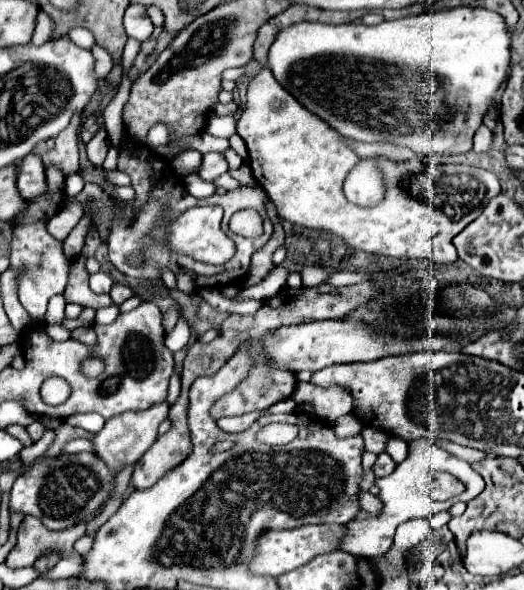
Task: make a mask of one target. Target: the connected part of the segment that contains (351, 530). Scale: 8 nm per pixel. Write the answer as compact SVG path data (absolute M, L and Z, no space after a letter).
M417 439L409 443L409 455L403 463L397 465L397 469L389 475L389 477L381 477L377 479L377 487L379 487L379 499L383 503L383 509L369 519L353 519L345 525L347 533L341 539L341 547L345 553L357 555L357 557L381 557L385 555L385 551L391 547L393 543L393 535L395 529L399 527L399 523L405 523L409 519L417 519L417 517L431 517L437 511L449 509L455 501L443 501L443 503L435 503L431 501L431 497L427 495L427 475L429 471L447 471L447 473L461 473L461 469L465 467L465 473L475 473L471 469L471 465L451 453L447 453L445 449L437 447L431 439Z

